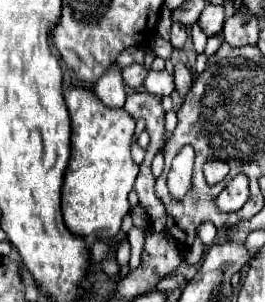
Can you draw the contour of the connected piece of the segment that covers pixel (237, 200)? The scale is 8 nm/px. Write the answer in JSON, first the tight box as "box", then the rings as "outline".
{"box":[216,174,248,212],"outline":[[[244,174],[234,176],[224,192],[216,198],[216,206],[220,212],[236,212],[248,200],[248,178]]]}

